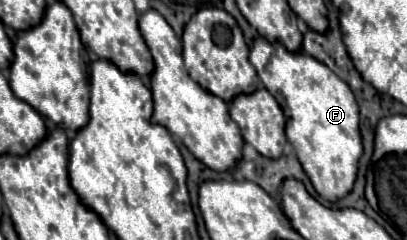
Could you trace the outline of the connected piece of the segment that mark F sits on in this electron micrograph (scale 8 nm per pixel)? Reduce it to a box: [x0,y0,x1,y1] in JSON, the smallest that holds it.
[249,38,363,202]

